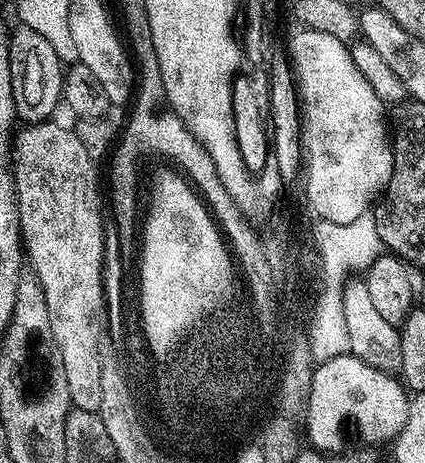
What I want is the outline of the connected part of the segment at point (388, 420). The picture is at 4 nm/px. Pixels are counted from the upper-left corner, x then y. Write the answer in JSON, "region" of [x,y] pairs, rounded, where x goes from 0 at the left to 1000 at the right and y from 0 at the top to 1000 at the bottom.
{"region":[[[826,767],[788,771],[741,790],[722,894],[722,924],[800,927],[816,901],[838,901],[856,927],[904,927],[913,948],[929,948],[955,914],[962,851],[929,812],[866,790]]]}

